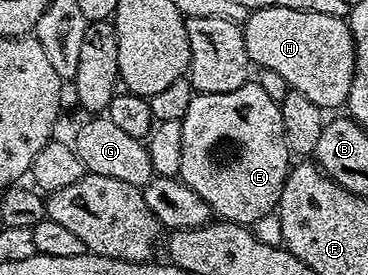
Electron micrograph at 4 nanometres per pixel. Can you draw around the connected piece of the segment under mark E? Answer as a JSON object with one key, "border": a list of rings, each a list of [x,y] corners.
{"border":[[[257,83],[241,85],[236,91],[195,93],[192,103],[188,103],[188,115],[184,115],[181,122],[184,151],[180,151],[180,179],[208,203],[211,214],[224,221],[253,227],[264,215],[277,210],[286,176],[292,168],[292,154],[288,143],[284,143],[279,102],[270,99]]]}

